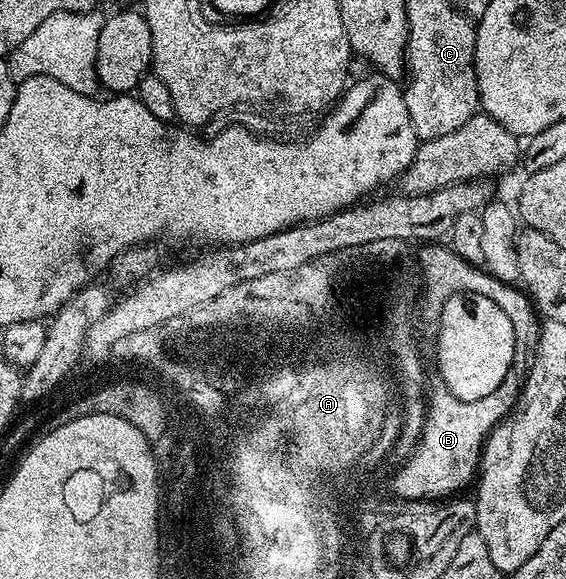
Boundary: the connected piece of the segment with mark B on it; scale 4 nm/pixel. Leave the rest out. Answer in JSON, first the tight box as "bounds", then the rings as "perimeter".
{"bounds":[392,277,541,500],"perimeter":[[[492,277],[492,282],[488,282],[488,294],[492,290],[496,290],[496,304],[502,312],[506,313],[514,324],[514,340],[515,340],[515,359],[512,361],[511,372],[504,377],[504,382],[498,388],[494,388],[494,392],[490,392],[490,396],[482,396],[482,400],[474,400],[473,402],[459,403],[455,408],[457,410],[432,410],[427,411],[424,419],[424,427],[421,428],[420,439],[415,446],[411,447],[408,459],[400,466],[400,471],[392,478],[392,490],[397,499],[407,500],[444,500],[449,496],[455,495],[462,489],[472,477],[475,477],[480,465],[480,455],[484,448],[484,443],[488,440],[488,435],[499,424],[501,420],[511,415],[516,408],[516,401],[520,399],[520,392],[524,388],[524,379],[529,371],[532,370],[533,362],[536,359],[537,344],[540,343],[540,327],[541,321],[538,312],[531,298],[527,293],[504,281]]]}

